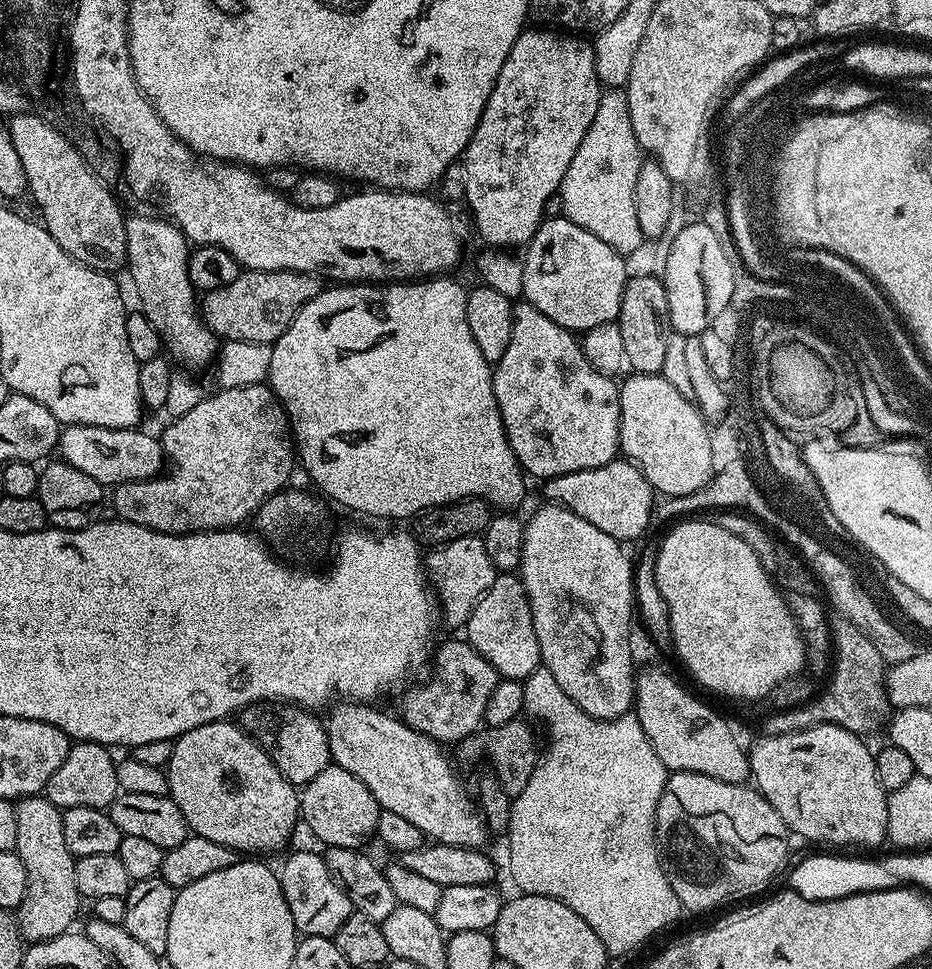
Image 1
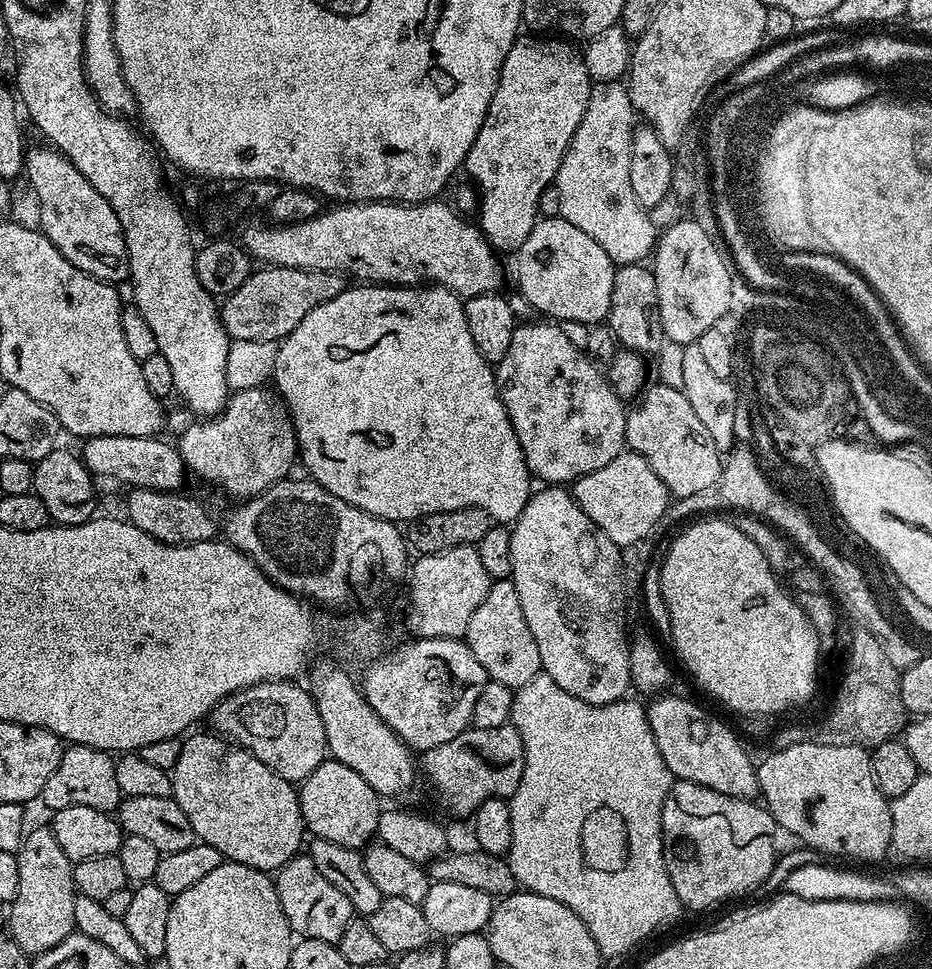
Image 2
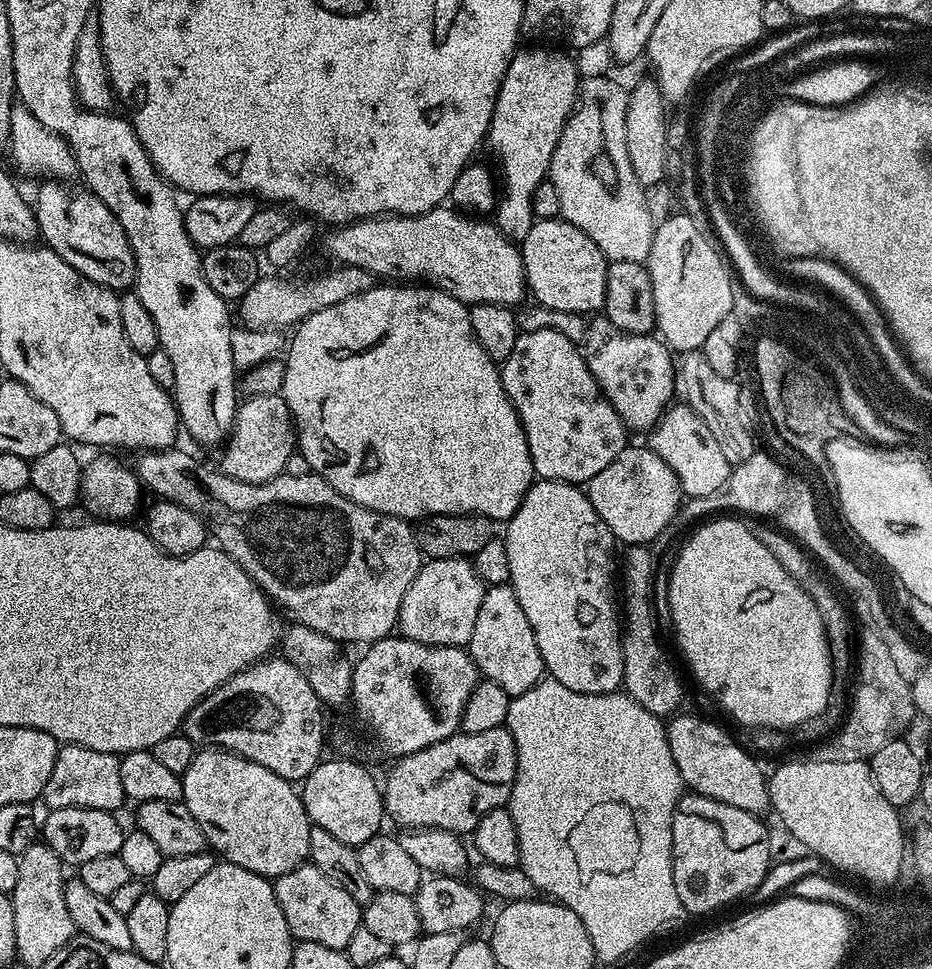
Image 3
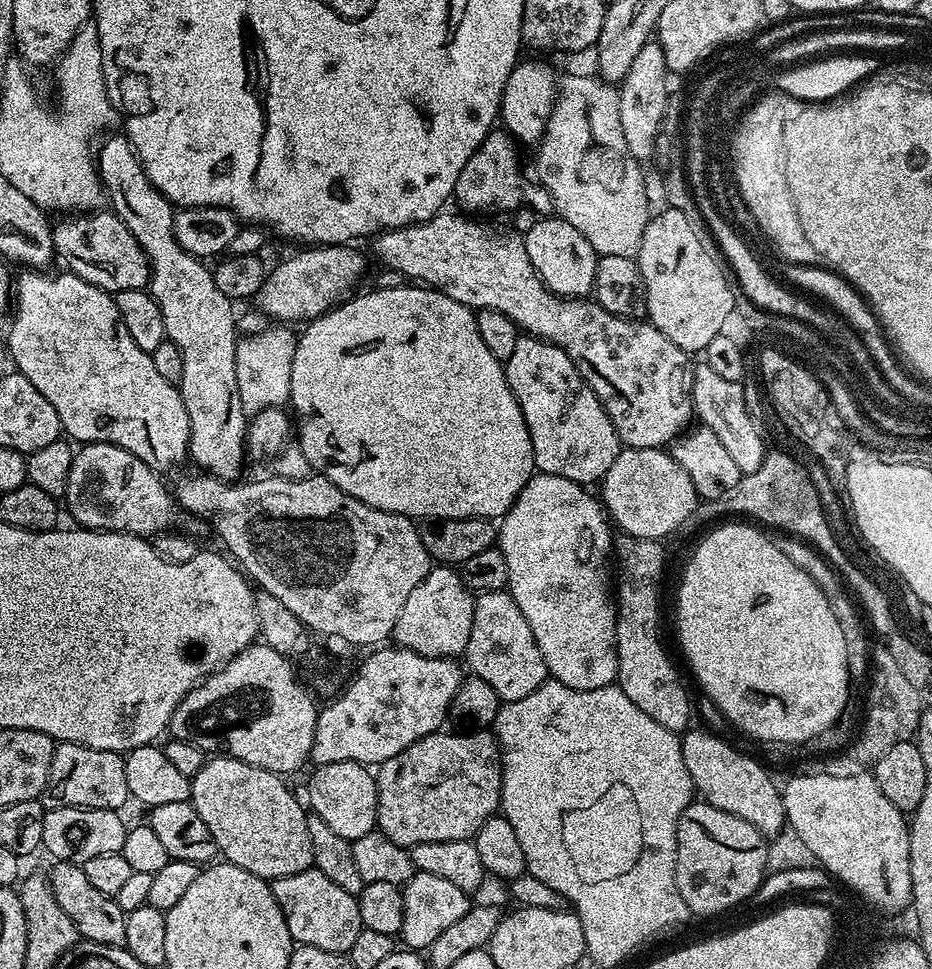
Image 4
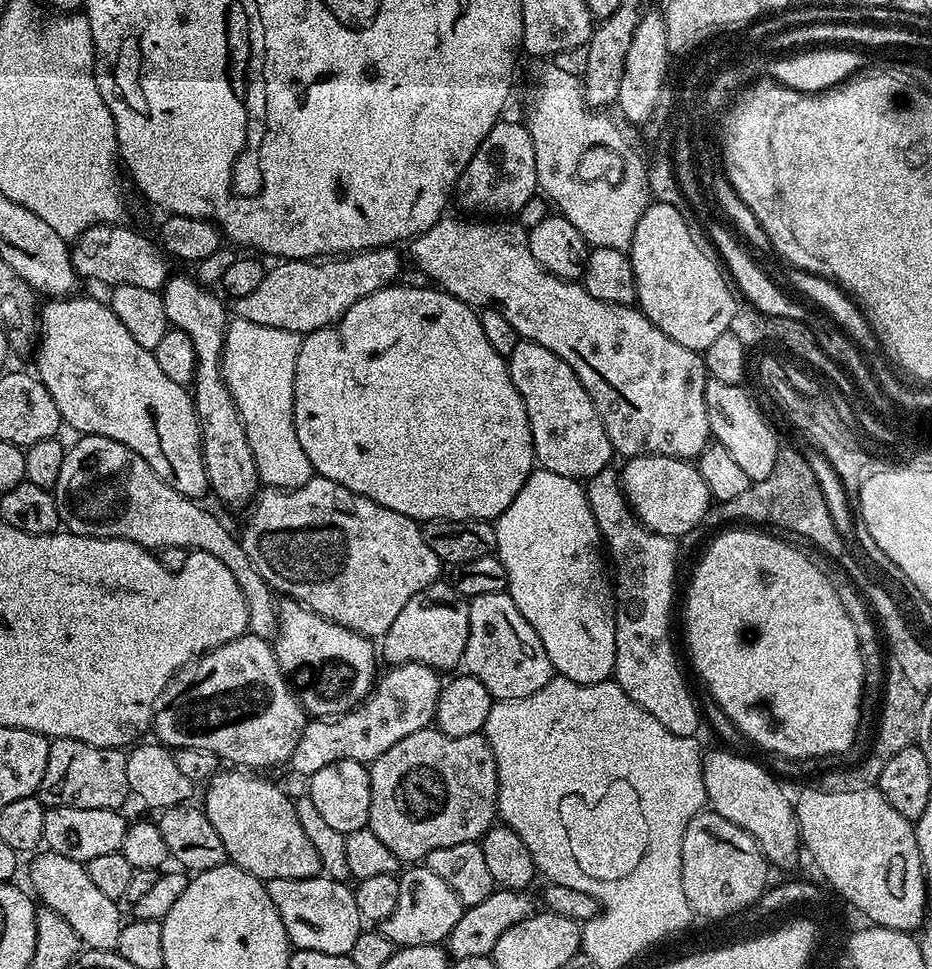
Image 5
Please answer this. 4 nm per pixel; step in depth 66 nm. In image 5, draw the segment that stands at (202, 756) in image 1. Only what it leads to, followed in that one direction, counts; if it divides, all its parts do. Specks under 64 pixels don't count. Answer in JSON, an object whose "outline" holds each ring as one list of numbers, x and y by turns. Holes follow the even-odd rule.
{"outline":[[221,770,208,781,203,789,204,801,202,807,206,818,218,830,218,838,222,838,222,846,226,846,228,860,242,870,246,870,249,876,255,876,257,881,267,882,274,878,310,878,321,875,322,869,318,850,306,838,302,826,298,823,298,814,293,797,288,797,276,784,263,780,263,775,252,770]]}

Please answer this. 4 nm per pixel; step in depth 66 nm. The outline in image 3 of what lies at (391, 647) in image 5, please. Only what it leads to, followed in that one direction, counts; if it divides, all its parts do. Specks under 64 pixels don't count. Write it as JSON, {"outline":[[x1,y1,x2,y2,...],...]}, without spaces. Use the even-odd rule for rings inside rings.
{"outline":[[459,556,421,563,410,590,406,590,406,598,402,598,399,635,426,646,464,648,470,642,470,634,474,634,474,621,478,619,485,591,486,585,471,559]]}

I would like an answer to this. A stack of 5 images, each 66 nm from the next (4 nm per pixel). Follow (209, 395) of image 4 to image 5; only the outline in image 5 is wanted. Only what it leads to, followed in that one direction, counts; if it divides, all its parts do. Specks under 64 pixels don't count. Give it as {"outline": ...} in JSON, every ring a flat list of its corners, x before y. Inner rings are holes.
{"outline":[[173,275,164,285,162,295,169,325,187,334,196,355,196,379,190,391,196,402,196,416,200,420,204,472,208,475,211,491,216,491,222,503,232,508,247,509,255,501,262,485,246,430,242,426,240,410,226,386,220,365,224,358,224,332,230,323,230,316,225,301,212,293,215,291,201,286,191,275,188,276]]}

